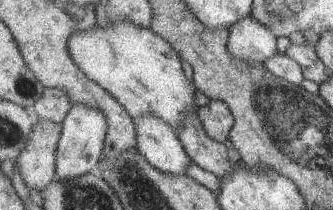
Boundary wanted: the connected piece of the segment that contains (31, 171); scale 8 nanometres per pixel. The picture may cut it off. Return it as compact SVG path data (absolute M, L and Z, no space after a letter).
M38 119L29 146L18 158L19 172L28 188L42 190L57 178L56 152L64 129L63 122Z

